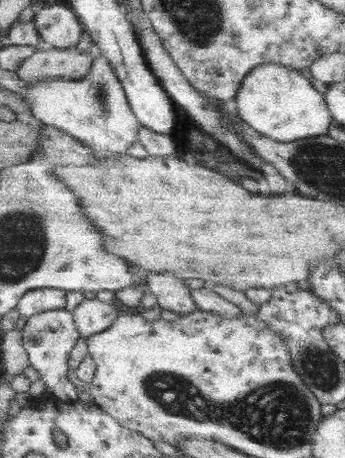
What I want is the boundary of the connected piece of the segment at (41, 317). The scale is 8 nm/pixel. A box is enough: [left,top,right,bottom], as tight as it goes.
[23,309,81,403]

